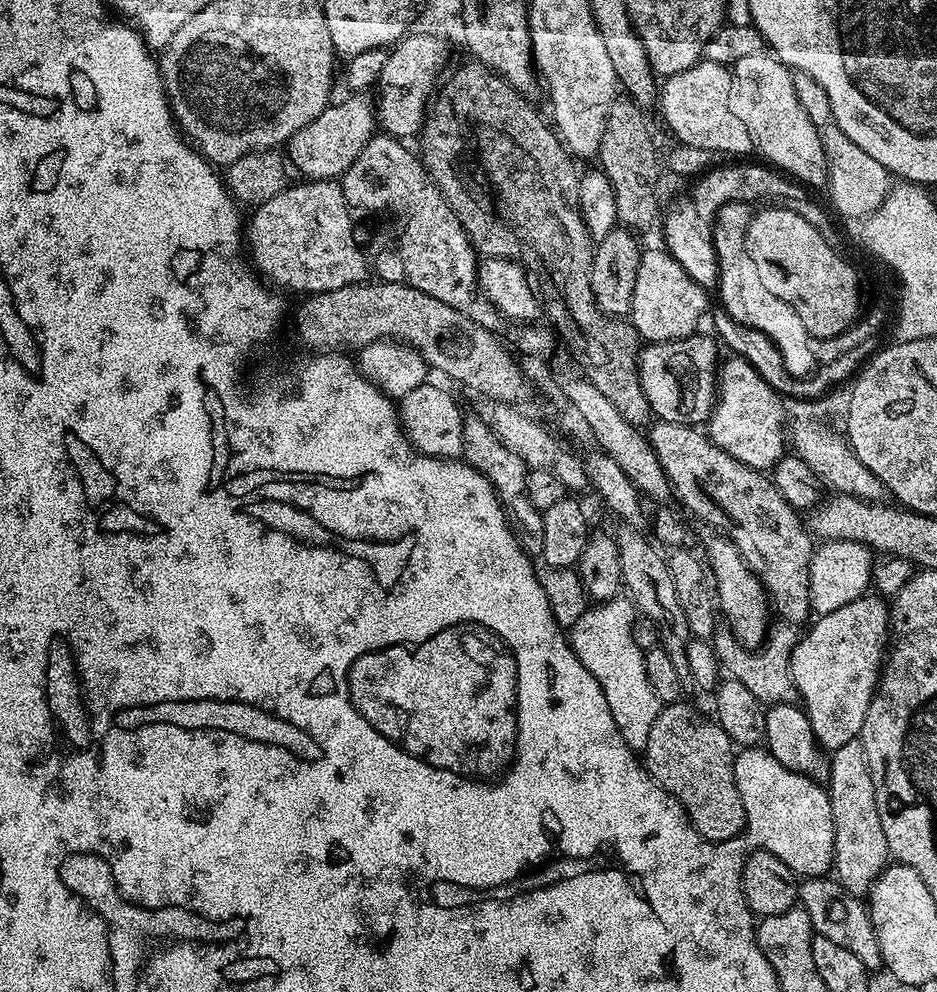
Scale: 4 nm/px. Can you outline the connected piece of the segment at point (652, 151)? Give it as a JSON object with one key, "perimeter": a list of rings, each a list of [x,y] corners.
{"perimeter":[[[617,99],[608,115],[598,153],[599,167],[606,178],[610,178],[610,186],[614,186],[614,202],[618,202],[616,219],[629,230],[648,228],[658,220],[656,183],[660,180],[662,156],[656,153],[656,144],[652,141],[652,132],[648,129],[648,120],[644,116],[647,116],[645,109],[635,100]]]}

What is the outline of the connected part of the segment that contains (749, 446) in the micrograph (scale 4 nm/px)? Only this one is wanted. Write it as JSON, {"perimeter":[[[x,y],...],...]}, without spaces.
{"perimeter":[[[732,354],[729,357],[729,360],[725,364],[723,361],[718,368],[718,399],[706,421],[706,435],[713,444],[726,450],[726,454],[738,458],[738,462],[757,470],[771,470],[786,454],[784,408],[779,404],[781,401],[776,391],[757,374],[754,366],[747,364],[743,356]]]}

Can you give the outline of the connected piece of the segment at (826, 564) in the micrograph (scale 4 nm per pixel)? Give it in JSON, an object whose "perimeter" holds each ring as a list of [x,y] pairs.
{"perimeter":[[[825,540],[817,543],[812,549],[808,581],[813,613],[817,617],[834,614],[834,610],[842,610],[842,606],[859,600],[873,587],[874,553],[871,548],[853,540]]]}

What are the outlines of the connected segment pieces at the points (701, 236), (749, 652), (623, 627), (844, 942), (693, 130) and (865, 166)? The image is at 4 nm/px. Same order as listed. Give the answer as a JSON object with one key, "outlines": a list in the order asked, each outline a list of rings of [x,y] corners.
{"outlines":[[[[727,162],[720,167],[711,168],[704,172],[702,176],[695,181],[692,188],[692,197],[684,196],[681,200],[676,200],[672,204],[672,209],[668,213],[663,213],[662,224],[664,220],[664,241],[663,247],[672,255],[673,258],[683,261],[684,257],[684,235],[688,235],[694,243],[700,248],[706,250],[712,248],[712,225],[716,223],[718,210],[730,202],[746,200],[757,202],[764,200],[767,196],[781,198],[793,195],[794,198],[804,198],[805,189],[801,187],[795,179],[781,174],[775,167],[767,163],[744,164],[748,162]]],[[[776,622],[769,627],[767,637],[759,648],[746,648],[740,644],[734,634],[727,630],[717,631],[711,637],[712,649],[720,659],[721,669],[731,679],[742,682],[758,698],[761,704],[771,706],[773,704],[791,704],[797,699],[796,683],[792,680],[792,651],[796,649],[798,632],[791,624]]],[[[616,595],[612,600],[589,607],[582,618],[578,618],[570,630],[570,643],[582,666],[586,666],[598,686],[602,686],[606,706],[610,706],[610,714],[614,714],[622,742],[626,742],[632,752],[640,754],[650,739],[650,726],[654,726],[654,718],[658,718],[662,705],[654,690],[650,690],[650,678],[646,678],[645,652],[636,641],[637,615],[636,605],[627,595]]],[[[831,875],[807,877],[798,888],[798,904],[810,914],[810,922],[815,935],[830,938],[838,946],[850,950],[868,967],[869,973],[876,974],[884,968],[882,950],[878,946],[878,934],[874,934],[874,926],[868,917],[865,901],[858,896],[852,896]]],[[[701,59],[690,70],[682,70],[663,81],[658,108],[660,104],[660,112],[679,143],[722,151],[732,158],[744,158],[748,151],[753,151],[747,127],[730,110],[731,80],[732,73],[725,65]]],[[[835,122],[820,130],[820,138],[828,164],[827,187],[837,210],[846,216],[859,218],[872,215],[891,192],[891,173],[860,146],[851,142]]]]}

